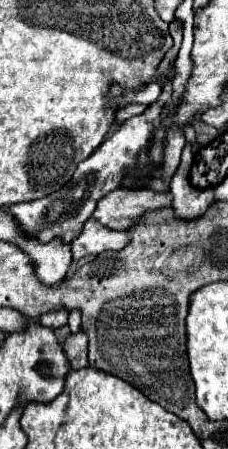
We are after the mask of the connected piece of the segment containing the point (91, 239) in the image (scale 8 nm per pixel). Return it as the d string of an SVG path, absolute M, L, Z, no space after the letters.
M90 218L84 224L84 230L78 238L74 238L72 242L72 258L80 260L82 256L88 254L102 254L106 250L122 250L124 246L128 246L130 238L126 232L118 232L118 230L110 230L106 226L102 226L96 218Z

